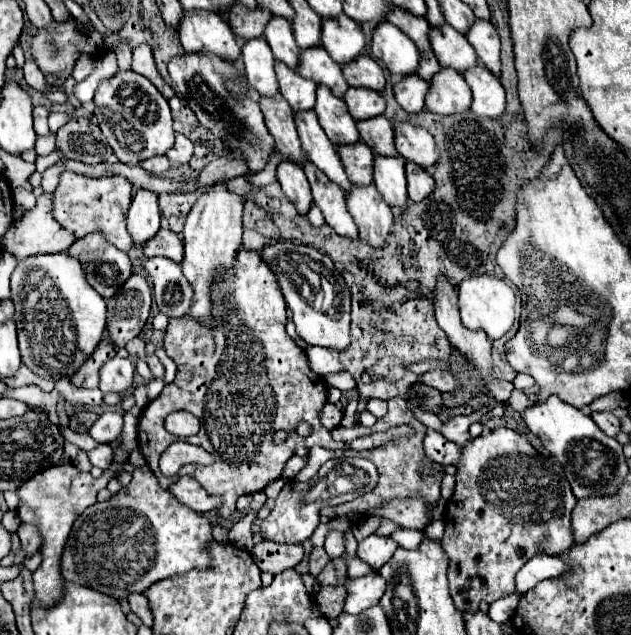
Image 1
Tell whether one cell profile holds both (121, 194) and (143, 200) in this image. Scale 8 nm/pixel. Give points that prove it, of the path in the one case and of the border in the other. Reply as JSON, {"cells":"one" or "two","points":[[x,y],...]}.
{"cells":"two","points":[[134,245],[133,239],[131,238],[131,236],[129,236],[129,233],[127,232],[126,219],[127,212],[129,211],[134,196],[135,188]]}

